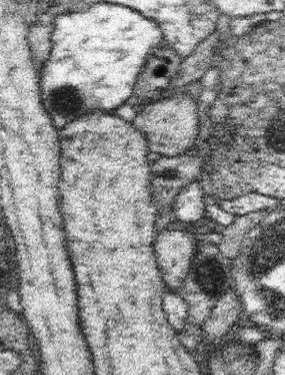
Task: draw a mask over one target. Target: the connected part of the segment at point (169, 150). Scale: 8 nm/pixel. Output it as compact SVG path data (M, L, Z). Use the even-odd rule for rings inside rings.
M177 93L146 105L134 118L133 123L147 139L148 149L151 152L157 152L163 157L177 156L187 152L195 144L195 138L199 132L197 112L197 99L185 93Z

